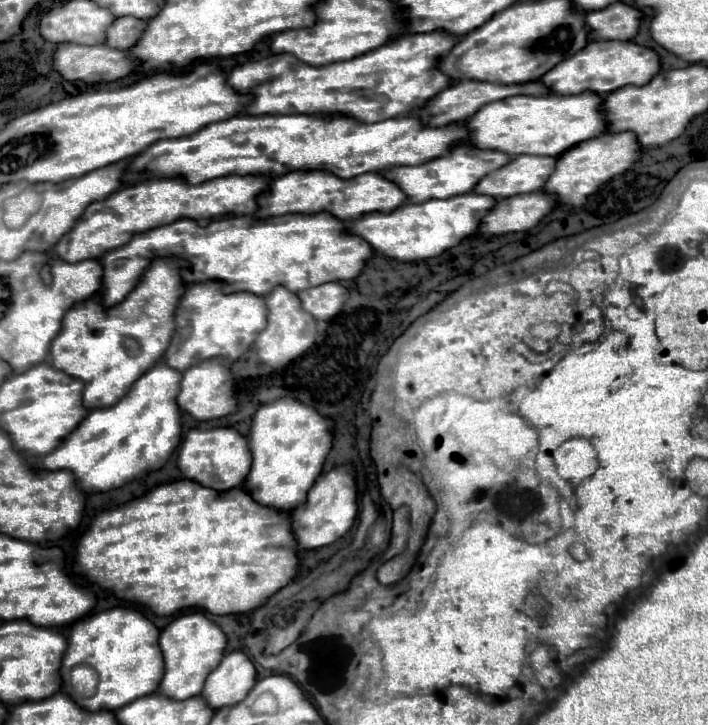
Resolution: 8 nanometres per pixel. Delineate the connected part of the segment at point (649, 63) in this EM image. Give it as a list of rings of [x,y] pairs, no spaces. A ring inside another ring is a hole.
[[[592,40],[584,50],[576,52],[572,58],[554,66],[544,78],[540,78],[554,94],[580,94],[592,90],[600,96],[610,94],[622,86],[634,84],[644,86],[660,72],[660,56],[648,48],[630,40]]]

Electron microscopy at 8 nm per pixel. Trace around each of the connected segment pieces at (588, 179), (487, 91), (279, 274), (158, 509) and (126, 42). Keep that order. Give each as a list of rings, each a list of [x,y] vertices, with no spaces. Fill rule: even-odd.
[[[606,132],[598,138],[584,140],[572,150],[566,150],[556,164],[554,174],[548,178],[544,190],[558,196],[558,202],[570,206],[582,206],[590,194],[618,174],[624,174],[642,156],[642,146],[632,132]]]
[[[460,80],[454,86],[450,86],[444,92],[440,92],[438,96],[434,96],[422,110],[416,112],[416,116],[426,120],[430,126],[446,126],[450,122],[468,120],[484,104],[490,104],[490,102],[496,102],[496,100],[504,100],[504,98],[510,98],[510,96],[522,96],[522,94],[524,96],[546,96],[546,94],[550,94],[550,90],[540,80],[532,80],[532,82],[524,82],[524,84],[512,84],[512,86],[504,86],[504,84],[498,84],[498,82]]]
[[[330,212],[284,214],[270,218],[222,216],[210,220],[206,226],[184,218],[172,222],[172,226],[160,226],[160,230],[136,234],[128,246],[110,250],[102,256],[104,280],[100,294],[104,304],[114,306],[122,302],[136,286],[152,258],[158,256],[174,256],[192,262],[190,268],[182,270],[186,284],[218,280],[224,284],[224,290],[248,290],[266,296],[276,286],[300,292],[326,282],[352,280],[374,256],[374,250],[364,238],[350,234],[344,222]]]
[[[176,480],[170,484],[162,484],[154,488],[152,492],[144,494],[142,498],[136,498],[124,506],[118,506],[114,510],[106,510],[98,514],[90,530],[84,532],[78,540],[78,558],[76,558],[76,570],[84,572],[84,576],[96,584],[100,584],[106,590],[112,590],[124,600],[136,600],[140,604],[146,604],[154,614],[158,616],[170,616],[176,614],[182,608],[200,608],[210,614],[244,614],[244,612],[254,612],[256,608],[264,606],[270,596],[274,596],[278,590],[282,590],[286,584],[290,584],[296,574],[298,574],[298,548],[296,548],[296,538],[292,534],[292,518],[288,512],[276,510],[276,508],[266,508],[260,506],[258,502],[252,500],[252,496],[242,488],[232,488],[228,492],[218,492],[212,488],[204,488],[194,480]]]
[[[134,16],[118,18],[108,28],[106,44],[112,46],[112,48],[118,48],[118,50],[130,50],[140,40],[146,26],[148,26],[146,20],[140,20],[140,18],[134,18]]]

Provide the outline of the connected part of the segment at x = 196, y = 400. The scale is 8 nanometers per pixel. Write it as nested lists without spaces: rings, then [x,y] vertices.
[[[222,358],[202,360],[200,364],[184,372],[184,378],[180,382],[178,406],[180,410],[192,414],[196,420],[212,420],[212,418],[222,418],[236,412],[238,400],[234,394],[234,376]]]

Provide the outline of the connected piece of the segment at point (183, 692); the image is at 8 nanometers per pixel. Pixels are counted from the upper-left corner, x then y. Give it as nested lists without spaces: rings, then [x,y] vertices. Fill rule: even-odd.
[[[190,612],[190,614],[178,616],[174,622],[170,622],[162,630],[162,636],[160,636],[160,648],[164,654],[166,672],[158,692],[168,694],[168,698],[176,698],[176,700],[198,696],[204,688],[208,674],[220,664],[226,644],[228,644],[228,638],[222,632],[222,628],[212,620],[208,620],[202,612]]]

